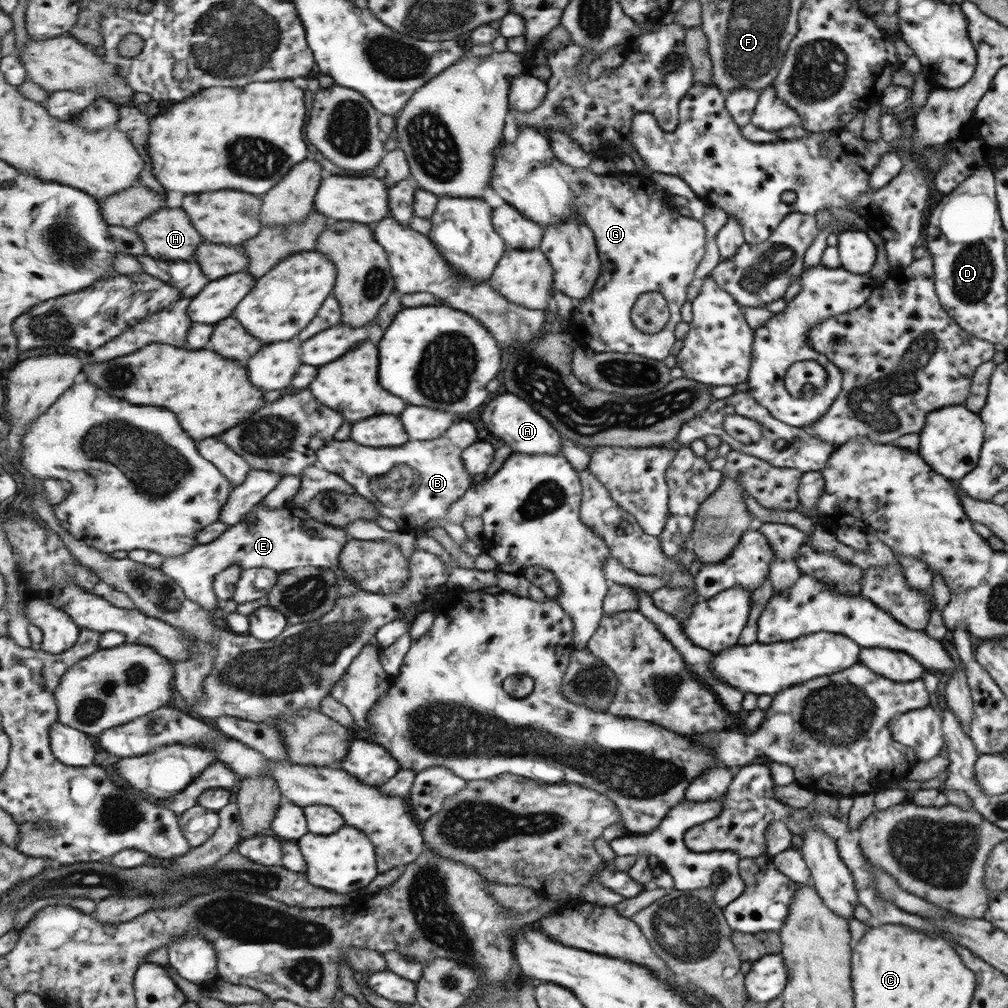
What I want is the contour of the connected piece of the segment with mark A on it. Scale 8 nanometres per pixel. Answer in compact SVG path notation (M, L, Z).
M501 394L497 398L493 396L491 402L484 405L481 420L485 428L499 436L509 448L513 448L513 452L527 455L557 455L561 451L563 443L553 425L527 402L513 394Z

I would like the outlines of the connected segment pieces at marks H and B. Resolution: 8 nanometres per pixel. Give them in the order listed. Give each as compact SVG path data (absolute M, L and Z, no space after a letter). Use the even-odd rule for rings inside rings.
M165 207L155 212L155 216L149 216L139 224L139 234L147 248L145 255L157 260L191 261L203 242L203 236L181 208Z
M452 424L435 440L414 440L403 446L361 446L353 440L335 440L318 451L318 464L338 474L355 487L360 495L374 502L383 517L392 519L404 533L415 533L428 522L435 521L455 544L468 543L466 533L457 523L447 521L449 505L459 501L471 484L462 452L475 442L477 434L473 424Z

